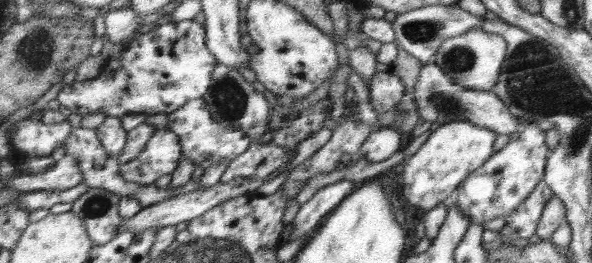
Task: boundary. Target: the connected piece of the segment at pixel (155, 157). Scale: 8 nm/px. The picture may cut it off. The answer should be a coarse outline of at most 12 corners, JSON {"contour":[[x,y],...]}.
{"contour":[[157,129],[134,159],[119,166],[127,182],[152,186],[173,173],[181,136]]}

